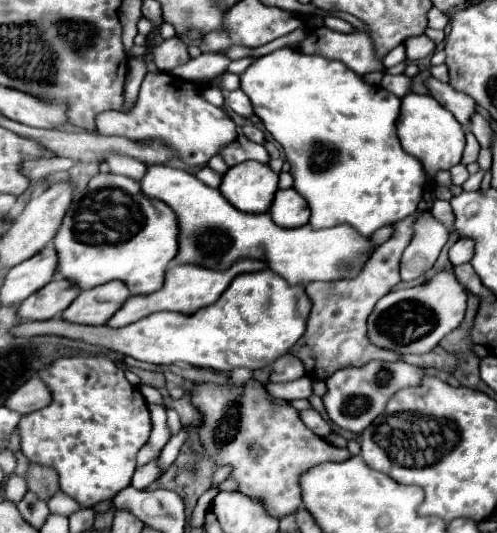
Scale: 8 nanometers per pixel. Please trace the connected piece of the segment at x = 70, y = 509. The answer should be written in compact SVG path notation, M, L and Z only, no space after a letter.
M57 491L55 495L51 495L49 501L47 501L47 505L49 505L49 511L51 511L51 513L65 513L67 517L69 517L71 513L75 513L77 509L81 509L71 497L67 497L67 495L61 493L61 491Z

